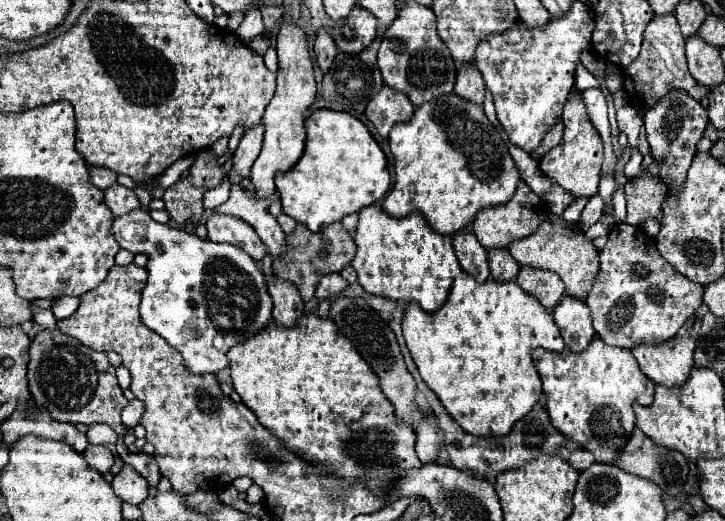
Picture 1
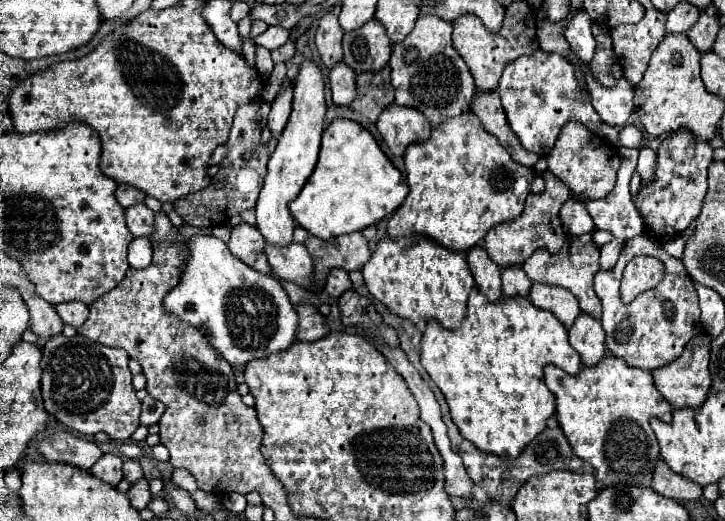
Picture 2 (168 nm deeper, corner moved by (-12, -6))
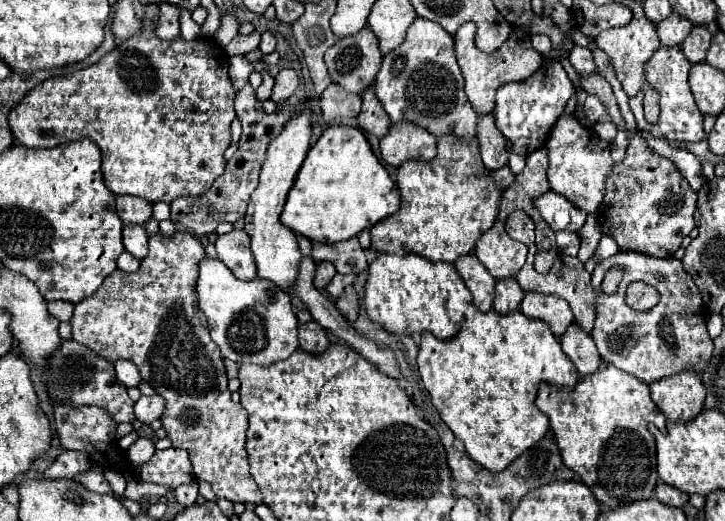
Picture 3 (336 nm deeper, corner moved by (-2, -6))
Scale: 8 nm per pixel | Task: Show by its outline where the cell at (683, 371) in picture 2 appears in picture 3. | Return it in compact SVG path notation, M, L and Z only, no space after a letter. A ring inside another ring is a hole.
M694 371L652 383L650 395L666 419L674 423L686 423L704 409L704 385Z

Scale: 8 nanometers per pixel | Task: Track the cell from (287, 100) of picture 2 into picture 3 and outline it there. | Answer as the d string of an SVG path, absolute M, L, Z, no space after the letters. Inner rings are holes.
M282 69L276 77L276 83L274 83L274 91L272 91L272 101L274 103L284 103L298 87L300 79L298 75L294 73L294 69Z

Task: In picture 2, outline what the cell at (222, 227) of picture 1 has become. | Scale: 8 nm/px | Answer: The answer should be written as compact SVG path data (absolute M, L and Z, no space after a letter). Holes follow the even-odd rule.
M240 223L232 227L232 235L228 241L228 249L232 255L242 259L246 265L260 273L272 273L272 267L264 255L264 237L254 225Z

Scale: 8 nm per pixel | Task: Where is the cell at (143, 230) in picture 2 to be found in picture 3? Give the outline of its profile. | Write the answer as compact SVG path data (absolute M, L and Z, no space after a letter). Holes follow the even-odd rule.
M124 225L122 231L124 237L124 247L128 253L132 253L138 261L142 261L148 255L148 235L144 227L138 225Z

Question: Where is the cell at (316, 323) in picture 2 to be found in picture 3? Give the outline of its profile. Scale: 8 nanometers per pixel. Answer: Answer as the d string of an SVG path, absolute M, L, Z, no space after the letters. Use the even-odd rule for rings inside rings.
M316 321L300 325L298 335L300 335L300 349L310 351L312 355L324 353L328 349L328 345L330 345L330 341L326 337L326 331Z

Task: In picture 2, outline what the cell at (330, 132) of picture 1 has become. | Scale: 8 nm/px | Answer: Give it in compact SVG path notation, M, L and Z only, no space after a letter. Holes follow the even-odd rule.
M334 119L322 133L322 147L320 147L320 159L316 163L314 173L306 181L304 189L296 199L290 201L290 213L294 215L296 223L304 227L310 235L318 239L332 239L340 235L348 235L354 231L360 231L368 225L378 223L380 219L388 217L392 211L396 211L402 205L402 199L408 195L408 185L402 177L402 173L390 163L390 159L380 149L378 141L372 137L368 129L358 125L350 119Z

